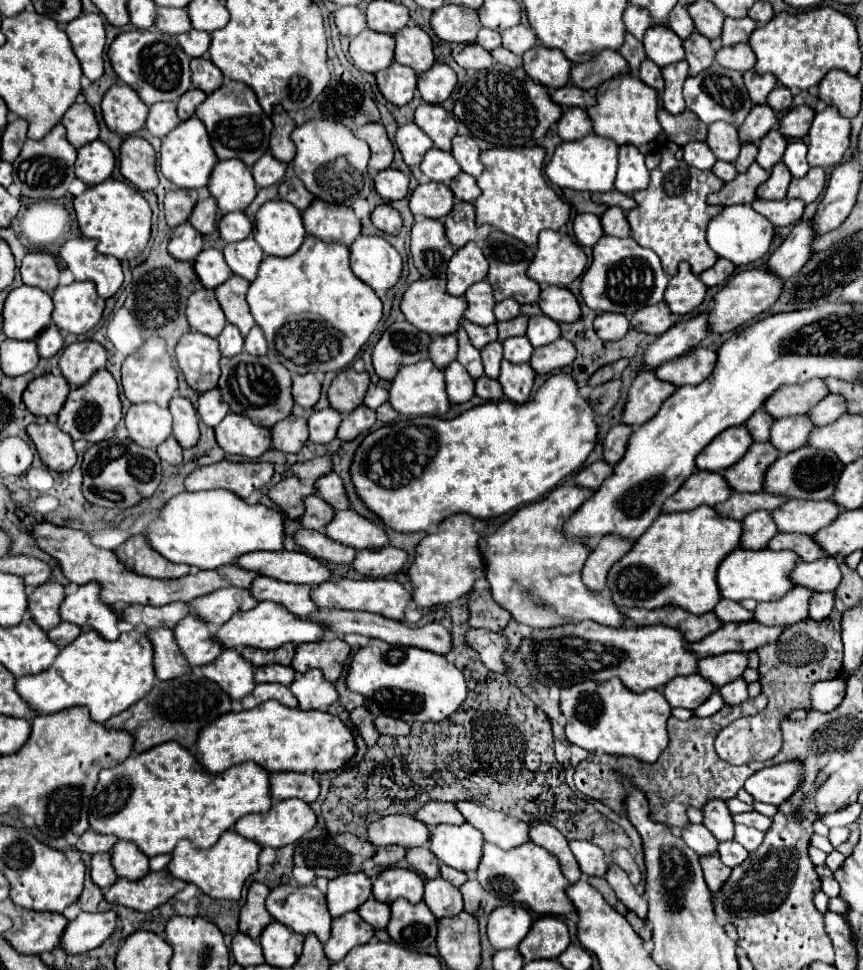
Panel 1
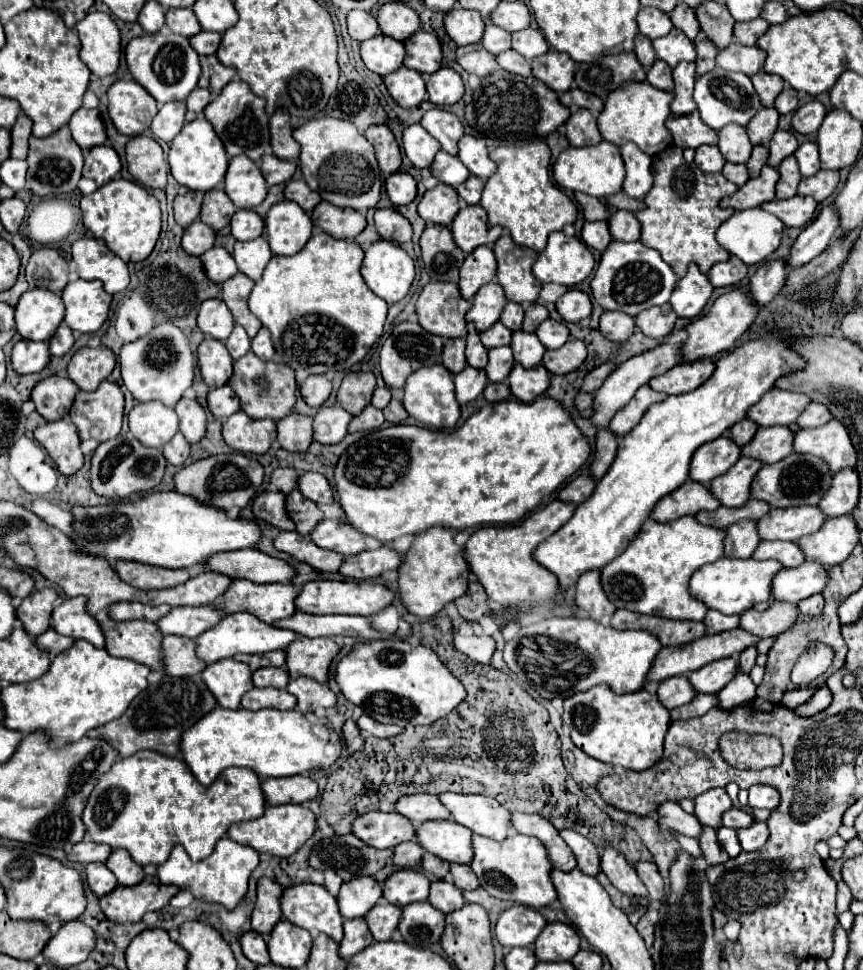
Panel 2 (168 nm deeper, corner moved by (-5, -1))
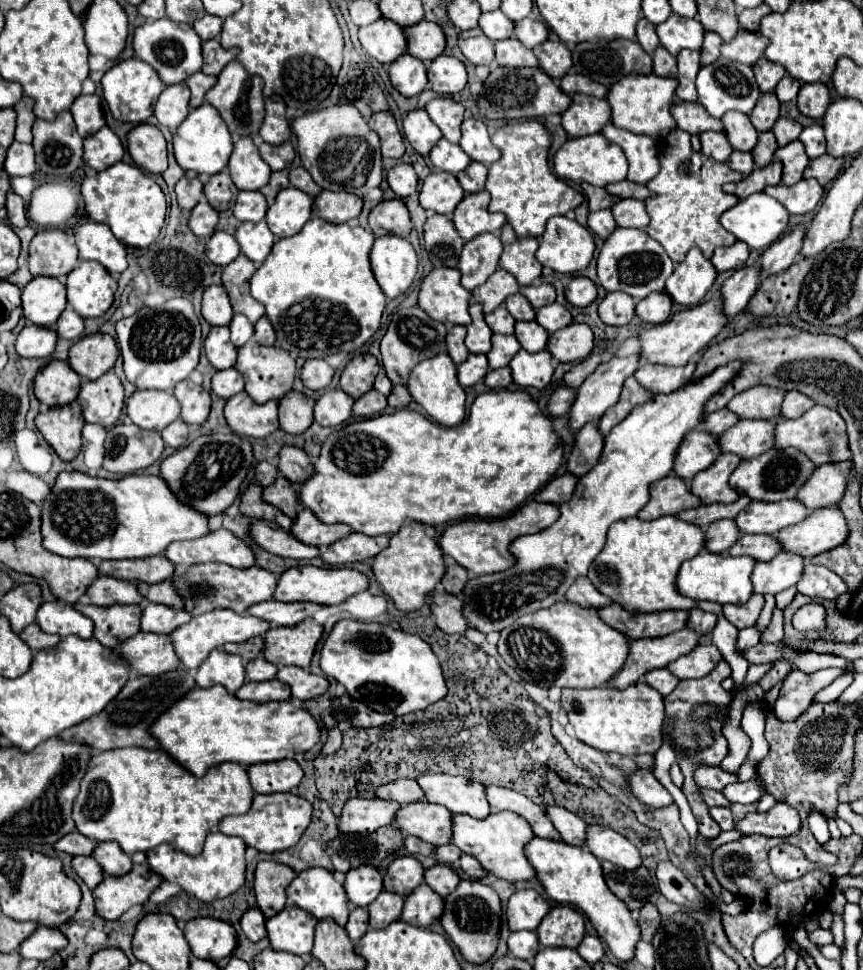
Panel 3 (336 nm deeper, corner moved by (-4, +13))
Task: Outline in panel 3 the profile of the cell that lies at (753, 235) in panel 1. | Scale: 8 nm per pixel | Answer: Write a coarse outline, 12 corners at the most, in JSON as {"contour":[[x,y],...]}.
{"contour":[[754,193],[720,215],[750,249],[766,249],[790,213]]}

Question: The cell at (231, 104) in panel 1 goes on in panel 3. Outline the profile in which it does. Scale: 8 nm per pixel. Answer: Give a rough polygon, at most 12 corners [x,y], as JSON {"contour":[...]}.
{"contour":[[230,61],[204,97],[234,137],[258,135],[262,79]]}

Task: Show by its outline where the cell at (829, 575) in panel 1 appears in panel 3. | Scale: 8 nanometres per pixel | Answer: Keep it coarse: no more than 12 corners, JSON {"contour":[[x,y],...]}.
{"contour":[[782,551],[758,563],[754,593],[776,595],[794,587],[804,559]]}

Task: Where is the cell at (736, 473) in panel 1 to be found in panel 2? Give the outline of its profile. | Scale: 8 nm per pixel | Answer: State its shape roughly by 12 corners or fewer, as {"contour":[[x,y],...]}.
{"contour":[[739,457],[709,491],[723,507],[749,501],[749,485],[763,463]]}

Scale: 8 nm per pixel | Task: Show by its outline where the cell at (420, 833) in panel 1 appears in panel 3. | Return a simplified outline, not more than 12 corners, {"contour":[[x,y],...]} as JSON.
{"contour":[[348,799],[340,829],[374,833],[392,825],[400,805]]}

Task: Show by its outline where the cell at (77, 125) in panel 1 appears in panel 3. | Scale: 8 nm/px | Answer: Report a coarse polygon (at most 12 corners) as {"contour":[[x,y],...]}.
{"contour":[[80,95],[70,111],[80,137],[106,125],[98,95]]}

